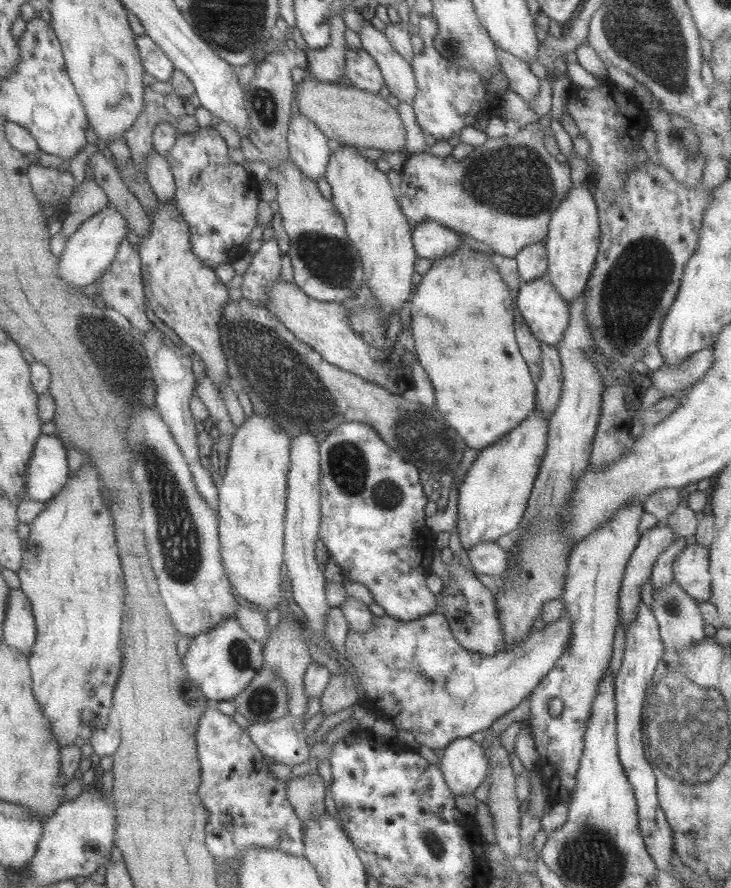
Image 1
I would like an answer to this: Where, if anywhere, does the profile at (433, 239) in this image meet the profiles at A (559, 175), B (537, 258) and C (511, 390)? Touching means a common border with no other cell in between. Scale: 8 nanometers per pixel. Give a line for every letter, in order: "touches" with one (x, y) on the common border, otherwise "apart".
A: touches (438, 223)
B: apart
C: touches (448, 253)

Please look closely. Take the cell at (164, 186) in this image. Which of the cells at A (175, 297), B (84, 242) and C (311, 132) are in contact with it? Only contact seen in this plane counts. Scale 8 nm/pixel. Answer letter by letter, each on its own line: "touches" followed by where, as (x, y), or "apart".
A: touches (168, 203)
B: apart
C: apart

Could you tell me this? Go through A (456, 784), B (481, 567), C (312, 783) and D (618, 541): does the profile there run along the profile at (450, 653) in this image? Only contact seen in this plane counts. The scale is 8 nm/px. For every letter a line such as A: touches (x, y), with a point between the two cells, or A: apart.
A: touches (455, 739)
B: apart
C: apart
D: touches (562, 651)

